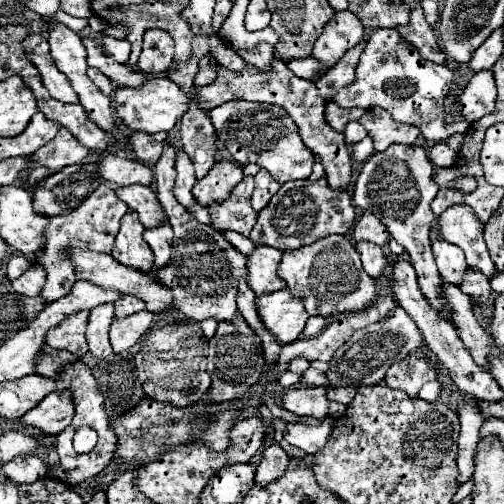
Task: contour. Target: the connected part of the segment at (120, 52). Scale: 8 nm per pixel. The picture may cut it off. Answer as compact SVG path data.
M104 31L100 33L100 47L104 49L106 55L110 55L114 61L126 63L128 55L130 55L130 43L126 39L114 39L110 35L106 35Z

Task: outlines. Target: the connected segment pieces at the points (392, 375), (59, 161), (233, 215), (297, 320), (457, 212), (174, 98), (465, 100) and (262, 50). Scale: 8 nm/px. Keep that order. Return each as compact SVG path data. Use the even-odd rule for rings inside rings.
M414 355L404 357L402 361L390 365L390 369L386 371L386 385L390 385L392 389L400 389L410 397L416 397L420 387L428 381L428 379L436 379L438 373L436 369Z
M64 127L60 129L60 135L56 135L56 139L52 139L48 145L40 147L36 153L30 155L30 163L38 165L38 163L48 163L48 171L56 173L60 169L64 169L66 165L74 165L74 163L82 163L82 159L88 155L90 151L86 151L86 147L80 147L80 143L76 143L76 139L72 139L72 135L68 135L68 131L64 131Z
M246 175L234 189L232 195L220 203L210 203L210 219L212 227L220 231L236 231L248 237L256 223L256 211L250 205L250 197L254 191L252 175Z
M288 287L260 295L256 299L256 307L264 325L278 339L278 343L292 343L304 331L308 311L304 309L304 303L288 291Z
M456 203L454 207L448 207L440 219L440 237L448 243L458 245L466 253L466 263L470 267L476 267L486 277L492 277L496 267L490 259L490 253L484 243L484 223L480 223L478 215L472 211L472 207L466 207L464 203Z
M154 77L140 89L118 89L114 91L112 101L118 117L132 129L132 131L144 131L144 133L158 133L158 131L170 131L176 121L182 119L184 111L188 111L190 97L180 91L180 87L168 79L168 77Z
M476 71L460 95L460 113L474 123L494 109L494 75L492 71Z
M262 43L262 45L258 45L258 47L252 49L252 51L238 51L238 55L244 57L246 63L250 63L250 65L258 67L260 71L264 71L266 75L272 75L272 73L274 73L274 69L272 69L272 59L274 59L274 49L272 49L272 45Z

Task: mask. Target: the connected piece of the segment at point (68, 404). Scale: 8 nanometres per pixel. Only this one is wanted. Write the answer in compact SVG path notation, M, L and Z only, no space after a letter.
M52 391L32 411L22 417L22 423L42 429L44 435L62 433L74 417L70 391Z

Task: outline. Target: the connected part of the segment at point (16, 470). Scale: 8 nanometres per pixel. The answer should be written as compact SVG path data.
M38 455L18 457L2 465L1 471L9 479L14 479L16 483L34 483L48 473L44 461Z

